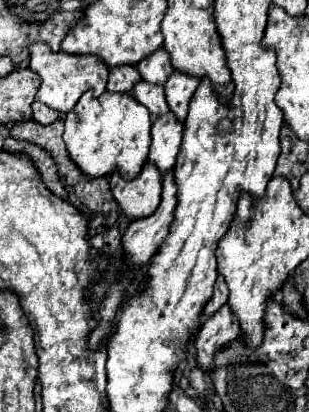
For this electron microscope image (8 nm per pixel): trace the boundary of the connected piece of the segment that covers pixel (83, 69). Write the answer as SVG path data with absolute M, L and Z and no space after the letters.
M33 43L29 49L31 49L29 69L33 69L41 77L37 101L53 107L59 113L69 113L85 91L95 89L95 95L105 93L109 67L105 63L101 63L101 59L97 59L93 55L69 55L63 51L53 53L47 43Z

